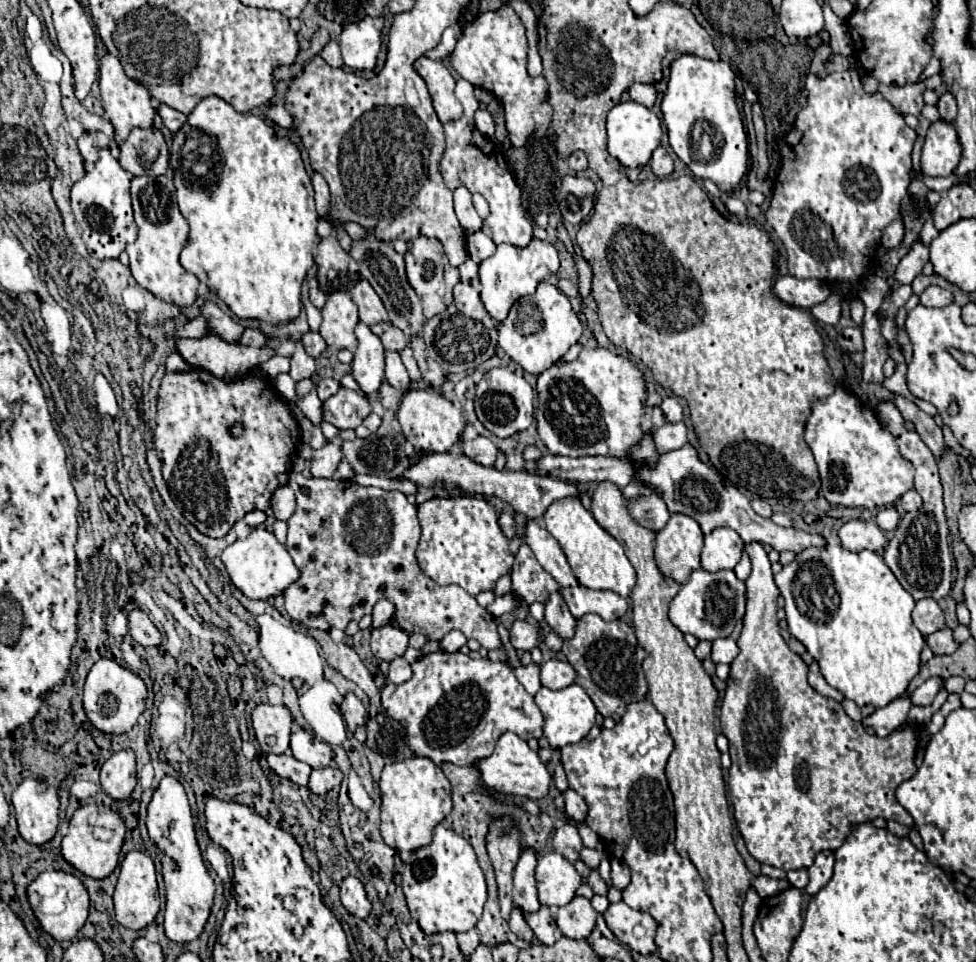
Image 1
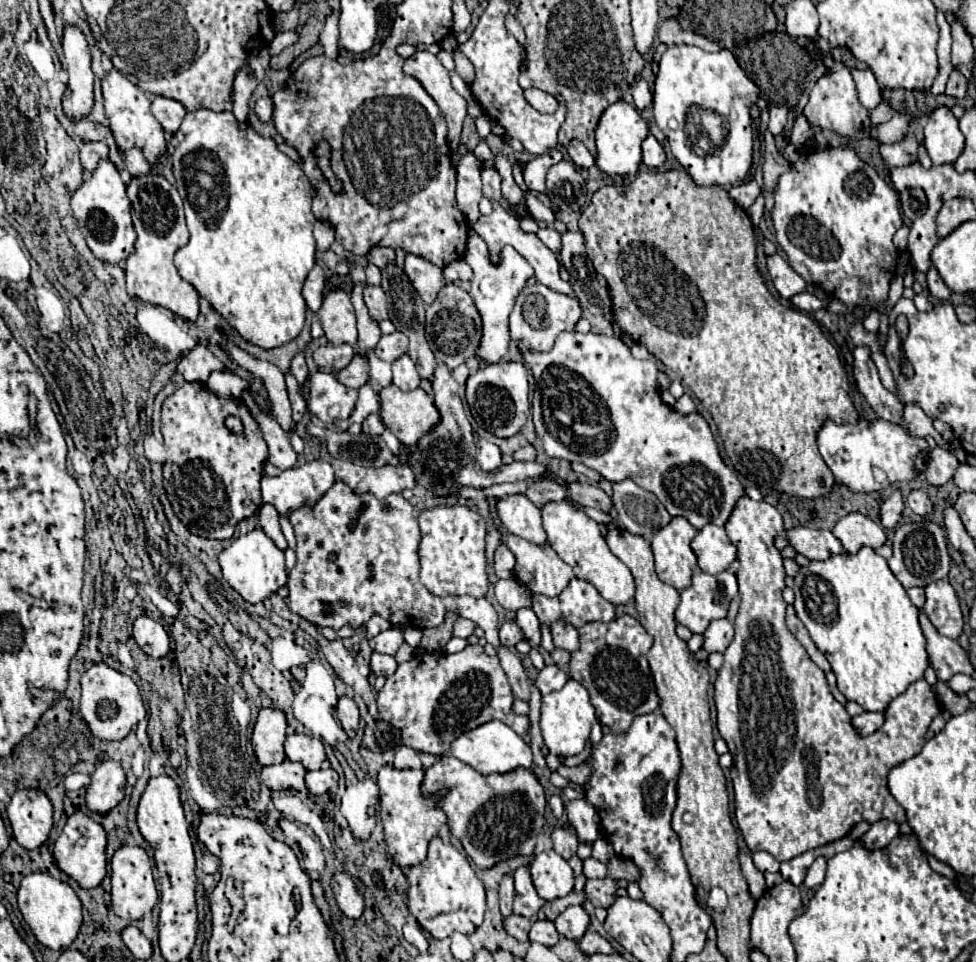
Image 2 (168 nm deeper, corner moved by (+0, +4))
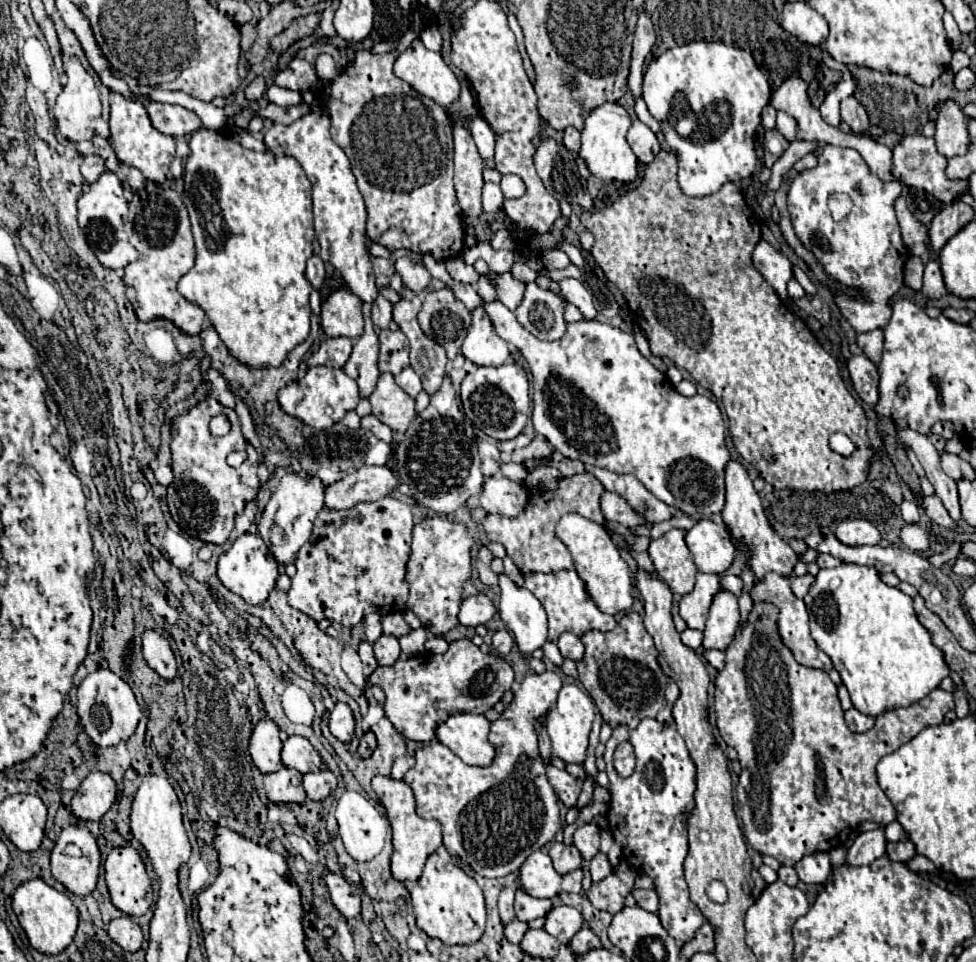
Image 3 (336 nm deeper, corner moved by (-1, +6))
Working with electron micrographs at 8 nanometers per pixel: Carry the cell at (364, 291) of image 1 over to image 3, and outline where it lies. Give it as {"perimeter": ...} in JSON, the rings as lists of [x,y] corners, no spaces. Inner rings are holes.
{"perimeter":[[[378,295],[378,299],[372,303],[372,321],[382,329],[386,329],[392,321],[392,303],[382,295]]]}

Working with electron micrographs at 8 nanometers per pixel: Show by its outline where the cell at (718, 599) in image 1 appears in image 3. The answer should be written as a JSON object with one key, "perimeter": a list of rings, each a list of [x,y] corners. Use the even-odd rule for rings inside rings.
{"perimeter":[[[716,573],[696,575],[694,591],[682,595],[678,603],[680,617],[688,623],[690,629],[700,629],[700,631],[704,629],[710,603],[714,601],[714,595],[718,595],[718,591],[722,591],[722,575],[716,575]]]}

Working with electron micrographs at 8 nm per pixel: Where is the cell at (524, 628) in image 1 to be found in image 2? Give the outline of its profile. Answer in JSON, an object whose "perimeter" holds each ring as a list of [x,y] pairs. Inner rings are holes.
{"perimeter":[[[507,621],[499,627],[499,639],[503,647],[515,647],[523,637],[521,637],[521,629],[517,629],[515,621]]]}

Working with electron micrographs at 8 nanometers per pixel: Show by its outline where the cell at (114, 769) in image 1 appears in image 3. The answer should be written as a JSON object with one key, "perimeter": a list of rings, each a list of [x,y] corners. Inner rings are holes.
{"perimeter":[[[92,771],[72,799],[72,813],[78,819],[98,821],[116,801],[116,781],[102,771]]]}

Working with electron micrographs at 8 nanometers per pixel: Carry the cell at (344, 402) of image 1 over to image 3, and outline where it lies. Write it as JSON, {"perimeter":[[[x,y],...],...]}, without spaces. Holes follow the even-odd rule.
{"perimeter":[[[318,365],[318,367],[310,367],[300,381],[294,381],[292,385],[280,389],[278,401],[288,415],[302,419],[310,427],[326,429],[332,427],[336,421],[340,421],[348,411],[356,407],[356,403],[360,401],[360,393],[354,379],[350,379],[342,369]]]}

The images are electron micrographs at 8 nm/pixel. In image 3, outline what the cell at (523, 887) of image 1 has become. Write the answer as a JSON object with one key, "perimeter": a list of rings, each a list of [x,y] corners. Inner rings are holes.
{"perimeter":[[[522,887],[516,891],[516,917],[520,921],[532,921],[536,917],[544,917],[552,909],[550,899],[536,899],[528,895]]]}

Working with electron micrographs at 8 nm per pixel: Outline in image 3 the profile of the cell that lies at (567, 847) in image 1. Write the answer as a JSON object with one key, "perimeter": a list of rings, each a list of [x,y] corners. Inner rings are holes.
{"perimeter":[[[554,841],[550,847],[550,857],[552,857],[554,869],[562,875],[582,867],[582,855],[574,845],[564,845],[564,843]]]}

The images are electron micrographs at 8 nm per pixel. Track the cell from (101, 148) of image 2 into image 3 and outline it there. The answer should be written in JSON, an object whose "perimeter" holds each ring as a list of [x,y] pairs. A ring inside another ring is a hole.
{"perimeter":[[[86,155],[80,165],[80,171],[82,171],[86,183],[94,183],[106,171],[106,167],[104,167],[102,159],[98,159],[98,155]]]}

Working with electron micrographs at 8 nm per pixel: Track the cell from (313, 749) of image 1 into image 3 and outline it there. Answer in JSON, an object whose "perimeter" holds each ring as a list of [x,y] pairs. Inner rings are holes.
{"perimeter":[[[288,737],[282,747],[282,763],[298,769],[300,773],[312,773],[322,767],[320,753],[304,737]]]}

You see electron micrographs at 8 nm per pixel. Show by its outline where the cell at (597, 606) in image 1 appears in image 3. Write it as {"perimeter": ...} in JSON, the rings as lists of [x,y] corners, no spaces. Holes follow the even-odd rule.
{"perimeter":[[[566,569],[566,571],[558,571],[558,573],[530,573],[524,577],[526,583],[524,587],[528,591],[532,591],[536,595],[536,599],[542,603],[542,607],[546,609],[548,615],[548,629],[550,629],[550,641],[558,641],[560,633],[564,631],[572,631],[574,635],[582,635],[590,629],[600,629],[600,631],[610,631],[616,627],[616,619],[608,613],[602,613],[594,599],[590,597],[590,593],[586,591],[584,581],[578,577],[576,569]]]}

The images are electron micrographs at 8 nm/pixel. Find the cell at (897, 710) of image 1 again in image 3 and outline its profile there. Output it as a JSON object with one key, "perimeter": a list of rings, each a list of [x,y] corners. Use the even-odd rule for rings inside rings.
{"perimeter":[[[848,709],[846,713],[844,713],[844,717],[846,717],[846,723],[848,723],[848,727],[854,731],[854,733],[864,733],[864,731],[870,731],[872,727],[874,727],[874,717],[870,717],[870,715],[864,715],[864,713],[860,713],[858,709]]]}

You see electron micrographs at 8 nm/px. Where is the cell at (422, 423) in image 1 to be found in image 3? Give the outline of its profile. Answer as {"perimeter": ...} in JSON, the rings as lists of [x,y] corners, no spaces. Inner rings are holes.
{"perimeter":[[[390,373],[380,375],[378,385],[370,395],[370,405],[372,415],[398,433],[404,433],[416,419],[416,399],[406,395],[406,391],[396,385],[394,375]]]}

